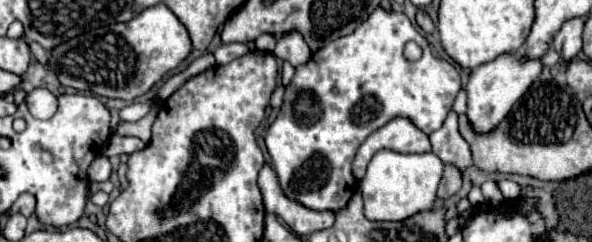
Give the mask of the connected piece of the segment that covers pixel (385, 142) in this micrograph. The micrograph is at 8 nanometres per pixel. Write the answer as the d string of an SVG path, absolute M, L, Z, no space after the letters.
M392 119L378 131L374 131L358 149L354 157L354 177L362 179L372 155L380 149L390 149L396 153L426 153L430 151L428 135L414 127L408 119Z

